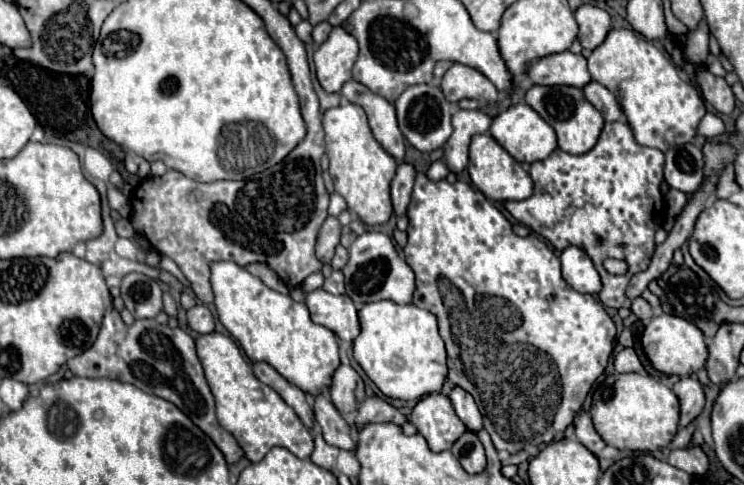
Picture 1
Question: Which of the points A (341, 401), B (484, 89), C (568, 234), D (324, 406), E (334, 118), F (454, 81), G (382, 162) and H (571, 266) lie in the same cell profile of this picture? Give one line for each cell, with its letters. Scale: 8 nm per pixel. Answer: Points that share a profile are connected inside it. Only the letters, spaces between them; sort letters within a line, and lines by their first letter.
A
B F
C
D
E G
H

